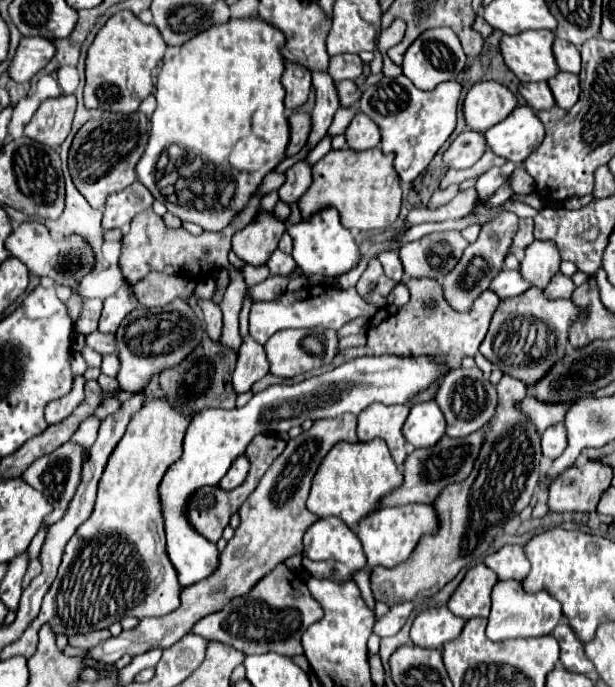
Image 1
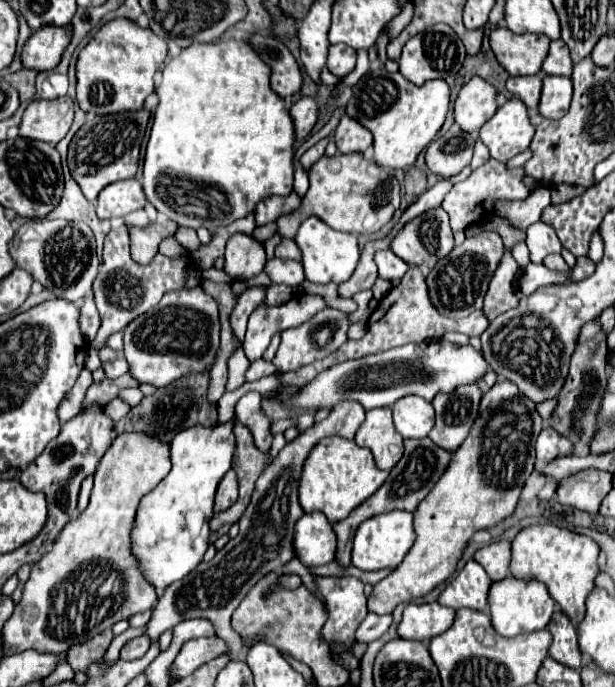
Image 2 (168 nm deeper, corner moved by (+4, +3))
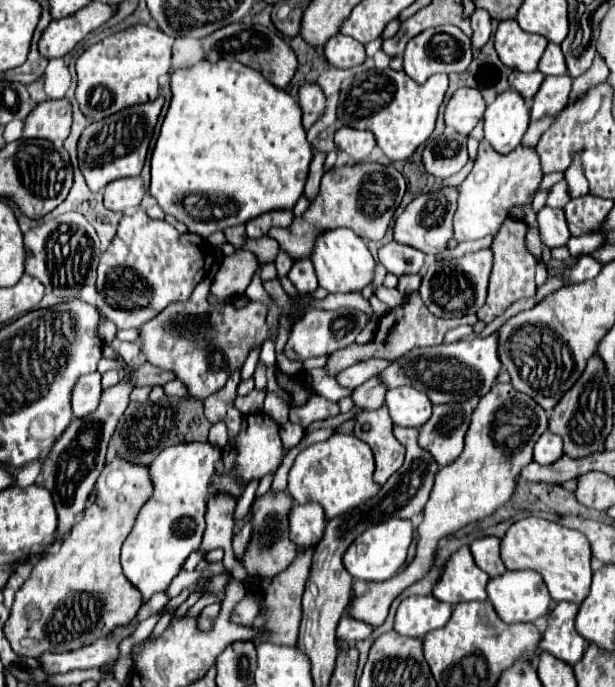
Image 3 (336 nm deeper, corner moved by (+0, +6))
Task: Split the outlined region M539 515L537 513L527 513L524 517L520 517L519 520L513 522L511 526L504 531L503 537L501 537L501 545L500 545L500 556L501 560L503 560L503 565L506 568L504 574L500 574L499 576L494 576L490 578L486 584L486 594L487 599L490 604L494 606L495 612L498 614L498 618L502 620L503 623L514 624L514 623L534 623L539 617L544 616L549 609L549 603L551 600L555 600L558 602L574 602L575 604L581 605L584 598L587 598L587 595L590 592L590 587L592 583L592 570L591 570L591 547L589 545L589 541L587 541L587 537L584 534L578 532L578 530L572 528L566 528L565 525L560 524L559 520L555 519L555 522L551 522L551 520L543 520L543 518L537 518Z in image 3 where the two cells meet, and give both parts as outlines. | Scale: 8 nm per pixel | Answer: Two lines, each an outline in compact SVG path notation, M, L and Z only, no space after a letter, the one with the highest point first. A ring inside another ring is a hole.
M527 513L513 522L501 537L500 556L506 570L530 569L541 574L549 589L551 600L574 602L581 605L590 592L592 583L591 547L587 537L572 528L566 528L559 520L543 520L537 513Z
M530 569L506 570L504 574L490 578L486 584L486 594L498 618L507 624L534 623L548 612L551 602L549 589L545 586L541 574Z

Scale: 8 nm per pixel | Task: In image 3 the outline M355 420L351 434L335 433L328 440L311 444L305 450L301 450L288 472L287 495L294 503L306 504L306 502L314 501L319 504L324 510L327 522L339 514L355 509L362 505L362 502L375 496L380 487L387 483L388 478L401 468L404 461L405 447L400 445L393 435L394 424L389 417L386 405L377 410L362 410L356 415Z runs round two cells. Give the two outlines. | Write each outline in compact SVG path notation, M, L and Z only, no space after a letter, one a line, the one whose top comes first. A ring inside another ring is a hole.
M386 405L377 410L362 410L355 417L352 434L370 446L374 462L374 481L380 487L395 474L404 461L405 447L393 435L393 422Z
M335 433L326 441L307 446L296 457L288 472L287 495L294 503L306 504L314 501L319 504L324 510L327 522L362 505L362 502L379 492L380 486L373 478L373 452L366 442L352 433Z

